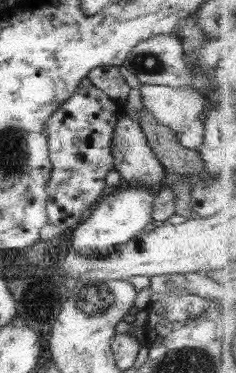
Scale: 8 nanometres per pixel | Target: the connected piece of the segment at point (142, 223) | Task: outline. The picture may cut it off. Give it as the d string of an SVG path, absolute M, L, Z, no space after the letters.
M130 185L128 188L119 189L117 192L110 194L97 202L95 207L89 212L88 218L82 222L72 232L72 249L86 257L106 257L116 251L118 247L126 242L133 240L138 234L141 234L144 227L151 224L152 219L152 205L157 196L148 187Z

